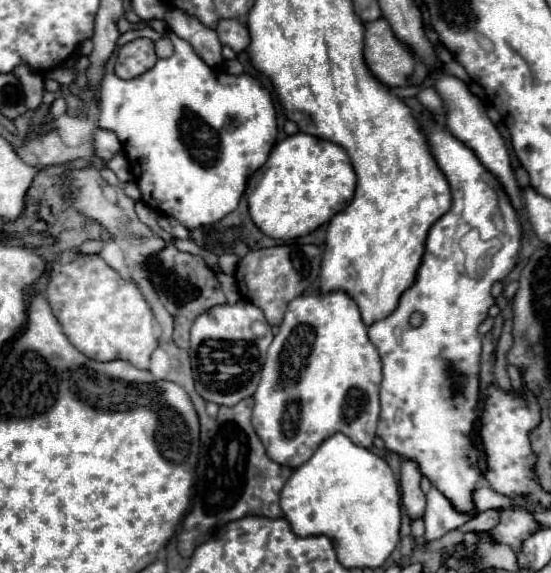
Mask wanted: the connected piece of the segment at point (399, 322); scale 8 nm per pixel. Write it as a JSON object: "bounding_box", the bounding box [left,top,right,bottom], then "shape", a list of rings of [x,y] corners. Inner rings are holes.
{"bounding_box":[369,111,523,511],"shape":[[[423,111],[421,117],[419,117],[419,123],[423,125],[423,133],[425,133],[425,137],[427,137],[427,143],[429,143],[429,147],[431,147],[431,153],[433,153],[433,157],[435,157],[439,169],[443,171],[443,175],[445,175],[447,181],[449,181],[451,195],[453,195],[453,205],[451,205],[451,209],[449,209],[449,211],[447,211],[447,213],[445,213],[445,215],[443,215],[443,217],[441,217],[441,219],[429,229],[427,243],[425,243],[425,255],[423,255],[423,263],[421,263],[421,267],[419,267],[419,273],[417,273],[417,281],[415,281],[415,285],[409,287],[409,289],[401,295],[399,307],[397,307],[387,319],[377,321],[377,323],[373,323],[373,325],[369,327],[369,339],[371,339],[371,343],[377,347],[379,357],[381,357],[381,363],[383,363],[383,381],[381,381],[381,417],[379,417],[379,425],[377,425],[377,435],[385,441],[385,447],[387,447],[389,451],[395,451],[395,453],[399,453],[401,457],[407,457],[407,459],[417,461],[421,473],[423,473],[427,479],[431,479],[431,483],[433,483],[433,485],[435,485],[435,487],[437,487],[437,489],[439,489],[439,491],[441,491],[441,493],[453,503],[453,507],[455,507],[457,511],[473,511],[471,493],[473,493],[477,481],[481,479],[481,471],[479,471],[479,467],[477,467],[477,449],[471,449],[471,439],[469,439],[469,433],[471,433],[471,429],[473,429],[473,425],[475,425],[475,421],[477,421],[477,415],[475,415],[473,409],[475,409],[475,405],[479,403],[479,357],[481,357],[481,337],[479,337],[479,333],[477,333],[477,327],[479,327],[481,321],[487,317],[489,307],[495,303],[495,301],[493,301],[493,295],[491,294],[493,284],[504,279],[517,263],[517,253],[519,253],[519,247],[521,247],[521,231],[523,231],[523,229],[519,229],[517,213],[515,213],[515,209],[513,209],[513,205],[511,205],[507,193],[505,193],[503,187],[495,181],[497,177],[481,165],[481,161],[477,159],[477,155],[475,155],[475,153],[473,153],[463,141],[455,139],[455,137],[449,133],[449,129],[447,129],[445,125],[433,121],[433,119],[431,119],[431,111]],[[469,229],[477,229],[477,231],[479,231],[479,237],[481,237],[483,241],[491,241],[491,239],[499,239],[499,241],[501,241],[501,249],[499,249],[489,261],[487,261],[485,257],[479,259],[479,263],[477,263],[479,275],[475,275],[475,277],[469,277],[469,275],[467,275],[467,271],[465,271],[465,253],[463,253],[463,249],[461,249],[461,237],[463,237]],[[409,313],[421,313],[421,315],[423,315],[423,321],[421,321],[419,327],[413,327],[413,325],[409,323]]]}

